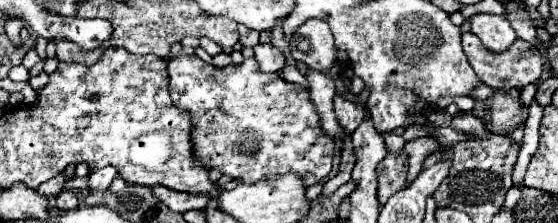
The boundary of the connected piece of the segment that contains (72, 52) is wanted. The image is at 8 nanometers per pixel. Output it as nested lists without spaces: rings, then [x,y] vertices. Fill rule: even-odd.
[[[54,37],[54,43],[58,43],[56,45],[56,55],[58,55],[60,61],[80,61],[80,63],[92,65],[92,61],[98,61],[98,57],[102,53],[102,47],[86,51],[80,45],[76,45],[72,41],[66,41],[64,37],[60,37],[60,39]],[[58,41],[62,41],[62,43],[58,43]]]

